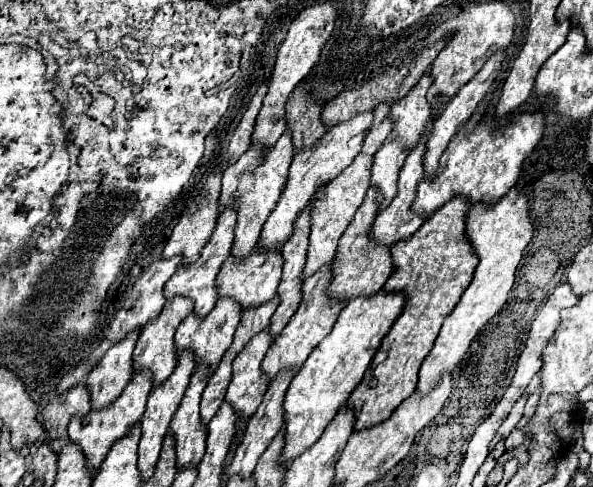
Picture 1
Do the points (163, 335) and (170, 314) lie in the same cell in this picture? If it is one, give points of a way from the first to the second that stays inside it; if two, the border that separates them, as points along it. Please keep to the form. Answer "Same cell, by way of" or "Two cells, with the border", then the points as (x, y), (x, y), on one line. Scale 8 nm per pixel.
Same cell, by way of (160, 328)

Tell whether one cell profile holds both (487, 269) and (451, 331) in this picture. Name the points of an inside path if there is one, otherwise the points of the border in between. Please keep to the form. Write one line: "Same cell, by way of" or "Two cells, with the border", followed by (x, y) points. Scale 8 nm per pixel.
Same cell, by way of (480, 309)

